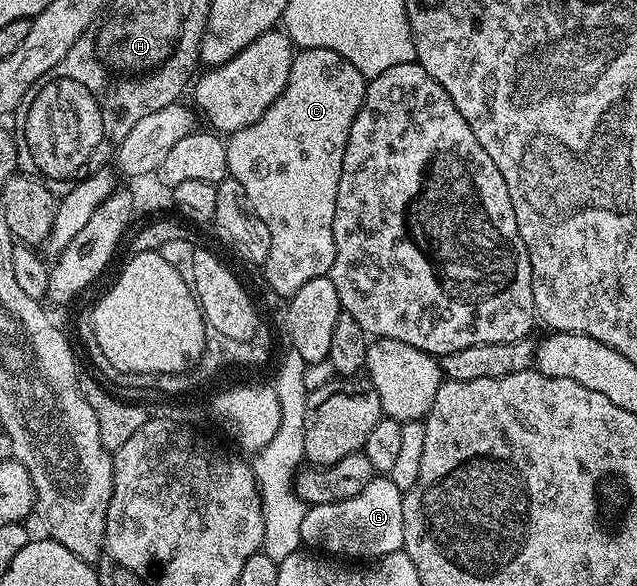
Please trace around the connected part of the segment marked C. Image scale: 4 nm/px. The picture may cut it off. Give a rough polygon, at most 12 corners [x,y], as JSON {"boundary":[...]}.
{"boundary":[[300,49],[226,139],[290,299],[333,268],[337,184],[368,81]]}

